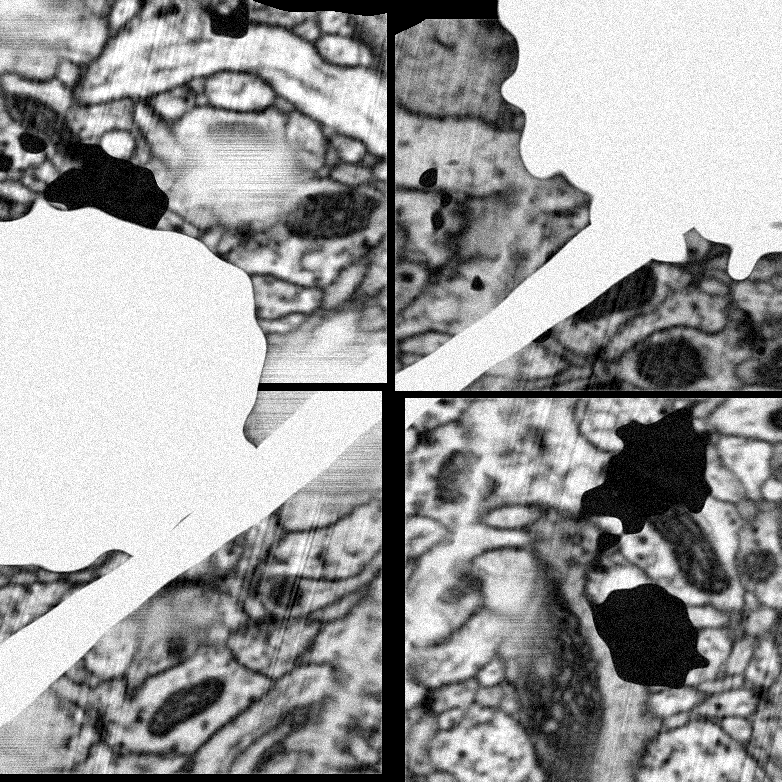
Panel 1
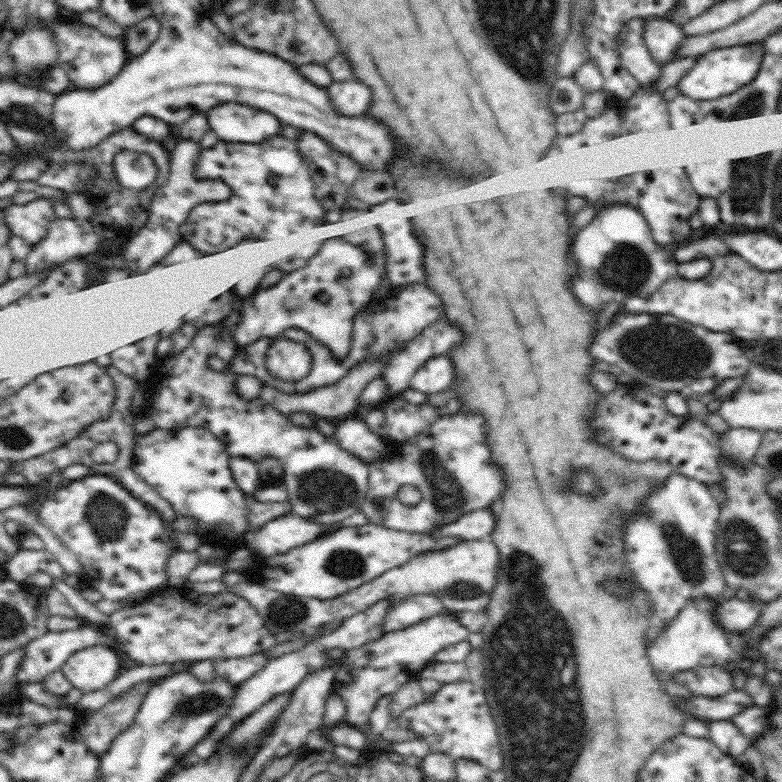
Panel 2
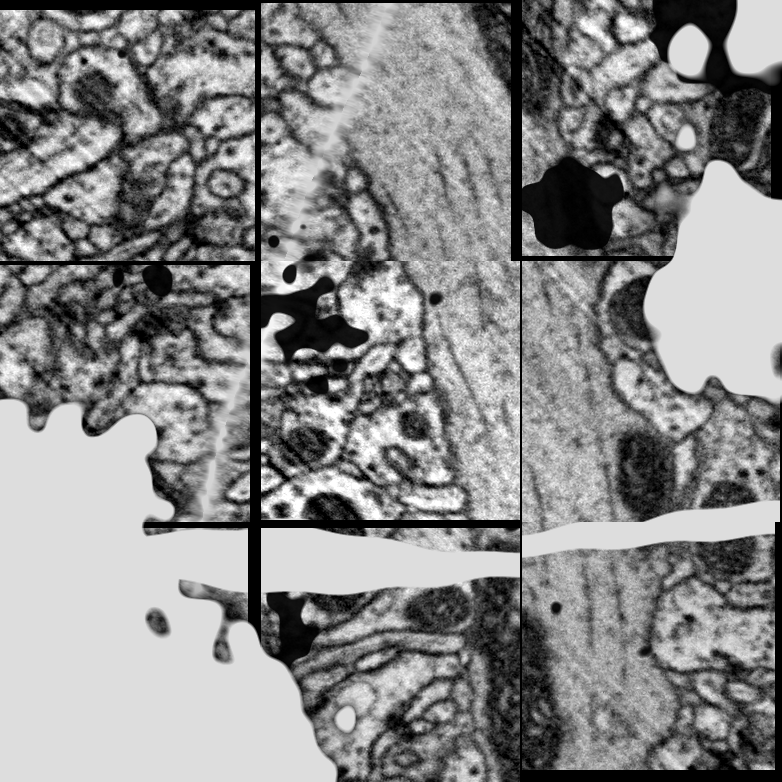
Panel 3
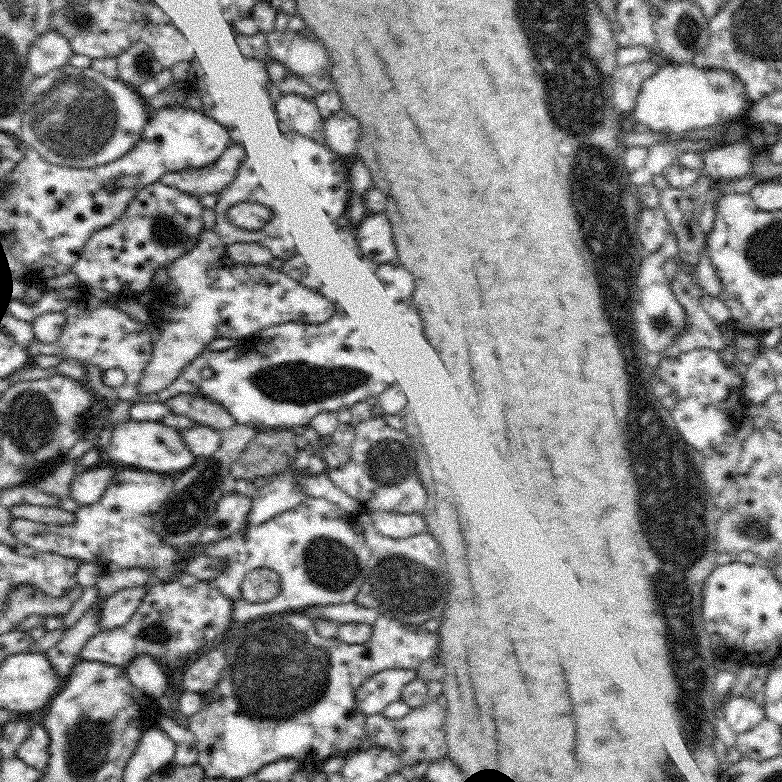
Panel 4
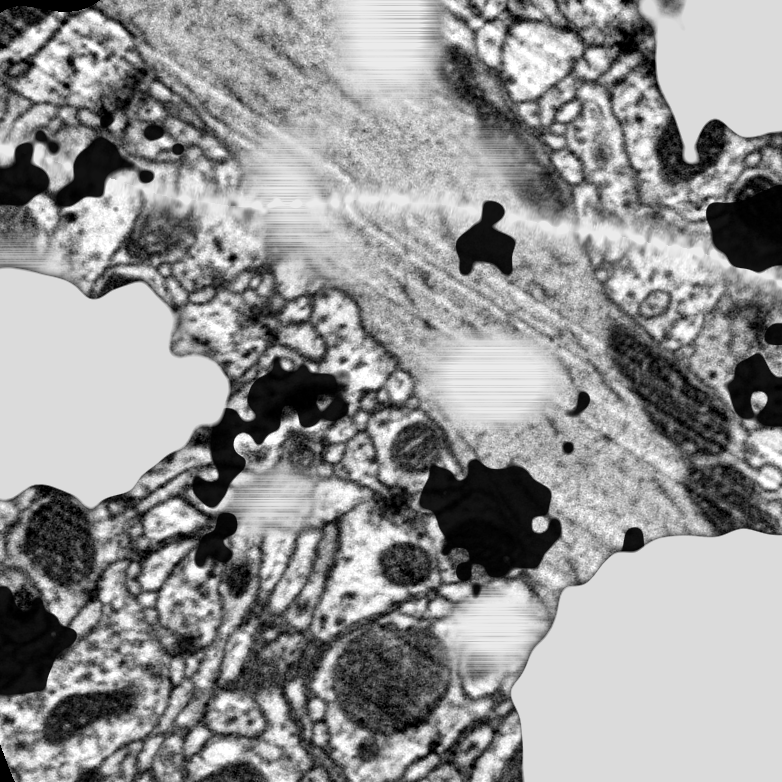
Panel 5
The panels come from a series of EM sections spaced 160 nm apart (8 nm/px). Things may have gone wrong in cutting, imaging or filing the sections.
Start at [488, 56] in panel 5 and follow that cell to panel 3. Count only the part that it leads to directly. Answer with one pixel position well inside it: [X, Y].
[627, 62]

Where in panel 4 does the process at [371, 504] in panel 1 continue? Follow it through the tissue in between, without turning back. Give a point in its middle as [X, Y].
[319, 555]

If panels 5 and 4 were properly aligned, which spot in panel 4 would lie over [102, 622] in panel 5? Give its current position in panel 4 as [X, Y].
[36, 513]

